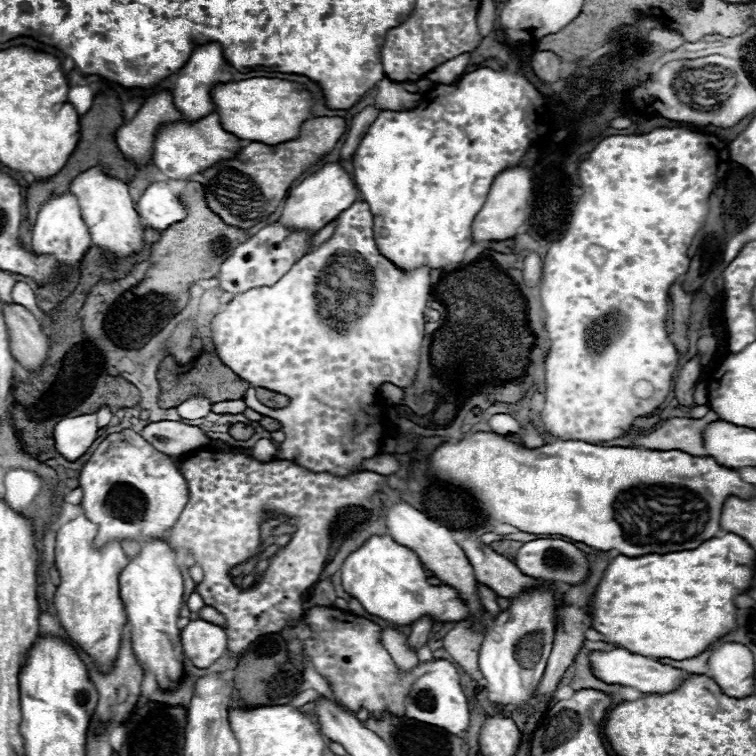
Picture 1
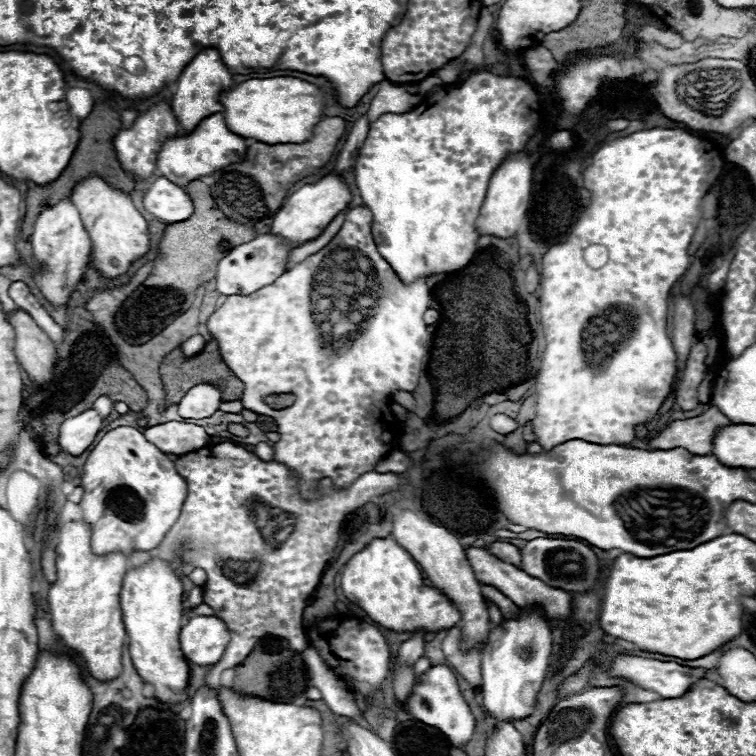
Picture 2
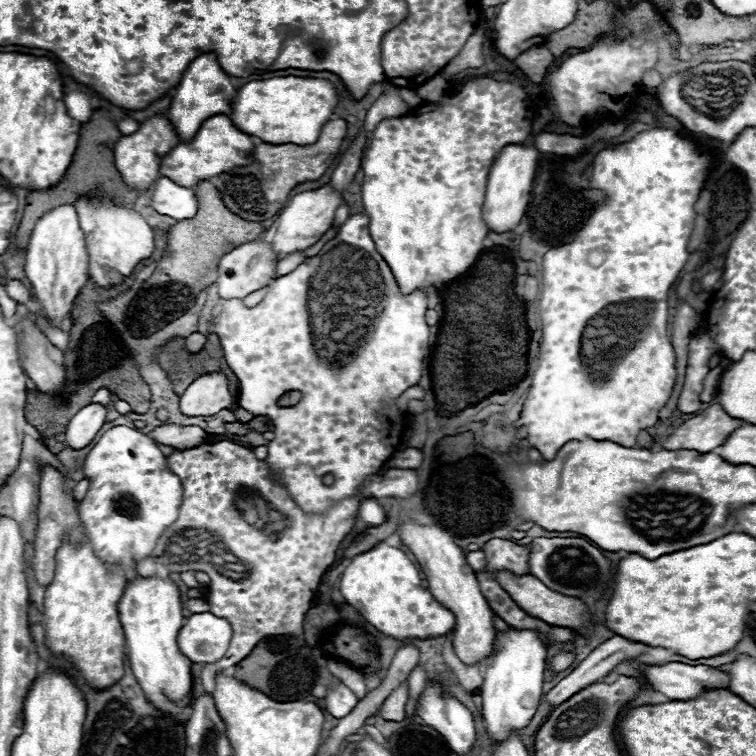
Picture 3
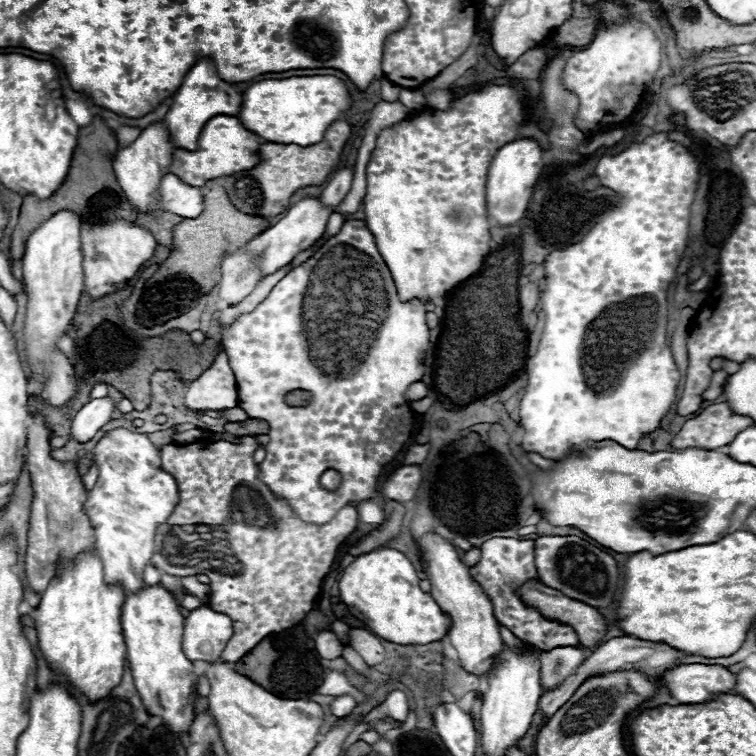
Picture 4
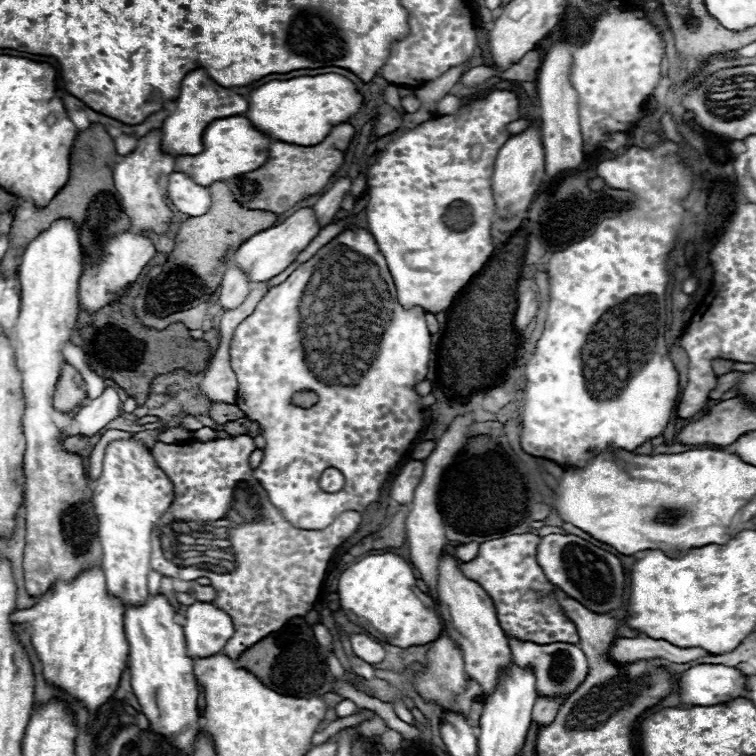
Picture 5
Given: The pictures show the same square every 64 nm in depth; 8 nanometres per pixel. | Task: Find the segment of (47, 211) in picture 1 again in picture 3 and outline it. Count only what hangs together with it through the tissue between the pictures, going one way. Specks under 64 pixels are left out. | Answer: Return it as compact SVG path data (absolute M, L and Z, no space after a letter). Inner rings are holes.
M62 204L46 212L36 222L26 252L26 276L32 284L32 296L42 306L44 316L48 316L54 326L60 326L60 320L70 314L80 288L88 280L86 238L76 208L72 204Z

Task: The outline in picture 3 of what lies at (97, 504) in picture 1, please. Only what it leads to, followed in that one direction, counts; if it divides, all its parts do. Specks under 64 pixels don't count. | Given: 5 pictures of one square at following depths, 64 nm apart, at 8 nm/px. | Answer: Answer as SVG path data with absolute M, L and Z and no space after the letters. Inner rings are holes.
M116 426L98 440L86 456L84 478L90 480L90 488L80 502L80 518L92 550L108 564L120 562L128 578L134 578L134 562L150 556L162 532L178 518L184 496L182 480L168 468L158 444L128 426Z

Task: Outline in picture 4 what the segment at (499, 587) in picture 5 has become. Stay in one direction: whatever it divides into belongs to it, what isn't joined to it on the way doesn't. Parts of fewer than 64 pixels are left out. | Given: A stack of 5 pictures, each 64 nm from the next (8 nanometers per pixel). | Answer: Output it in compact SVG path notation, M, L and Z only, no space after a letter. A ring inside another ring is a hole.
M492 538L480 546L480 552L482 552L482 558L476 566L470 568L470 576L482 586L482 590L490 598L490 602L494 606L494 616L500 624L504 624L514 636L536 642L536 646L540 646L540 650L552 650L556 646L576 646L578 644L578 636L572 630L572 626L546 620L534 608L524 606L522 600L514 592L514 588L520 586L520 582L526 582L528 578L538 580L536 566L534 566L534 540Z

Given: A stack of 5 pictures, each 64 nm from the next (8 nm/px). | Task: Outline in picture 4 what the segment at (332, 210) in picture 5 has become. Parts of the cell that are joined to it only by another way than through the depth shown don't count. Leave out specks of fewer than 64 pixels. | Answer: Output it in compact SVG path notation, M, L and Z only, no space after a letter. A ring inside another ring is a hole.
M350 166L340 168L340 170L332 176L332 180L328 182L328 186L324 188L324 192L322 192L322 196L320 196L322 202L324 202L326 206L336 208L336 206L346 198L346 194L350 192L352 178L354 178L354 170L352 170Z

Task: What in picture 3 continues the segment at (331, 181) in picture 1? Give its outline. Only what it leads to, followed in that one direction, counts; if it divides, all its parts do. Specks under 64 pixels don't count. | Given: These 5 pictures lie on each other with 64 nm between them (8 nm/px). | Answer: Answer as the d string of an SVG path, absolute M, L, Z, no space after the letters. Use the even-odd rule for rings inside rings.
M324 184L318 190L304 190L296 196L292 196L288 200L288 204L276 214L274 224L264 232L262 240L272 242L272 248L276 250L280 260L296 250L306 250L312 244L316 244L322 238L322 234L330 228L334 214L336 214L336 208L340 204L344 204L344 194L332 190L330 184Z

